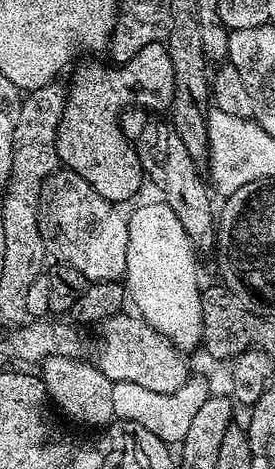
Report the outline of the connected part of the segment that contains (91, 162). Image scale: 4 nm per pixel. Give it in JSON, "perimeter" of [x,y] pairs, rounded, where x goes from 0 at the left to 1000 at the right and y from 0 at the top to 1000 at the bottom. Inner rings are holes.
{"perimeter":[[[593,87],[542,92],[542,100],[513,100],[498,117],[484,117],[473,134],[422,143],[415,136],[371,139],[360,130],[316,130],[305,139],[269,141],[273,158],[258,164],[258,183],[240,183],[244,220],[229,226],[229,252],[207,279],[207,330],[240,358],[262,360],[309,390],[338,399],[382,426],[407,433],[451,433],[516,394],[527,394],[527,371],[491,311],[465,301],[433,269],[433,247],[451,232],[502,228],[538,237],[607,237],[636,209],[636,171],[629,168],[629,126],[615,126],[615,109]]]}

